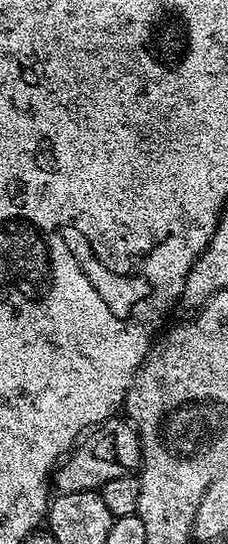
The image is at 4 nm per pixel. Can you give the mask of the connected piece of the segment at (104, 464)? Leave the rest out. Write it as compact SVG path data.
M113 417L97 423L77 442L63 462L55 468L50 483L62 495L83 491L96 493L102 485L106 485L106 481L114 481L114 477L135 472L141 462L140 435L136 428L127 418Z

